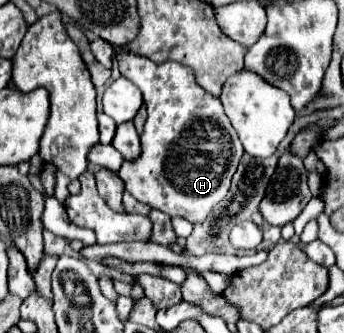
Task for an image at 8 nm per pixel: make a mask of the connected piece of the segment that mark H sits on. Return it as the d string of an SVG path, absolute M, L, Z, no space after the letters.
M115 47L115 57L119 63L119 71L123 77L137 83L143 93L143 101L147 107L147 121L141 134L141 157L135 161L125 161L119 169L119 177L125 183L125 189L141 203L147 203L153 209L159 209L171 217L185 217L191 223L203 223L213 207L223 201L229 191L231 177L239 165L243 145L233 129L229 117L223 111L223 105L217 97L207 93L195 81L195 73L191 67L181 65L177 61L167 61L155 65L149 57L129 51L127 47Z

